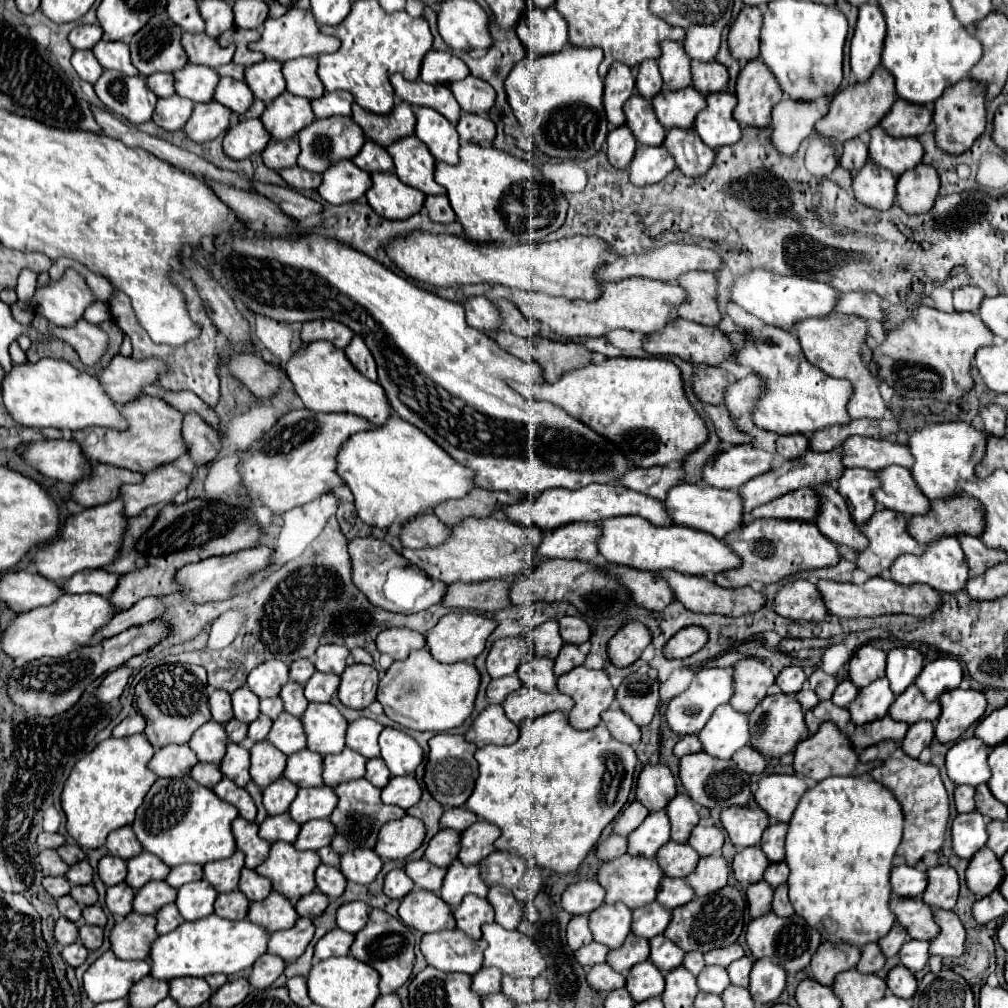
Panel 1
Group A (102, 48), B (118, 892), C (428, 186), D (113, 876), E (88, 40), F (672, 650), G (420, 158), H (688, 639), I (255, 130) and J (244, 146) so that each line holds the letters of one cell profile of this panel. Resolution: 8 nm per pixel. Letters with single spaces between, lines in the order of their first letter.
A
B
C G
D
E
F H
I J

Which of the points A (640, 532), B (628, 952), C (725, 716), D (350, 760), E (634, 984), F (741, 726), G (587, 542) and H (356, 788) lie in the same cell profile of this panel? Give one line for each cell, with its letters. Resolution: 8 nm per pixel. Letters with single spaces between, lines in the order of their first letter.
A
B
C F
D
E
G
H

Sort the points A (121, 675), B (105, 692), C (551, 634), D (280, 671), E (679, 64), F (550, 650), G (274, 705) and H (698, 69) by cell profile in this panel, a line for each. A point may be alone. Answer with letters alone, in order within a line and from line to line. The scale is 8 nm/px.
A B
C F
D
E
G
H

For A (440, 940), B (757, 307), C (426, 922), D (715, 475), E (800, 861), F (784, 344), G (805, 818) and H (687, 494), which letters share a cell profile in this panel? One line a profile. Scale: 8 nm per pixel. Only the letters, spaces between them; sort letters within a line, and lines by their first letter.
A
B
C
D
E G
F
H

